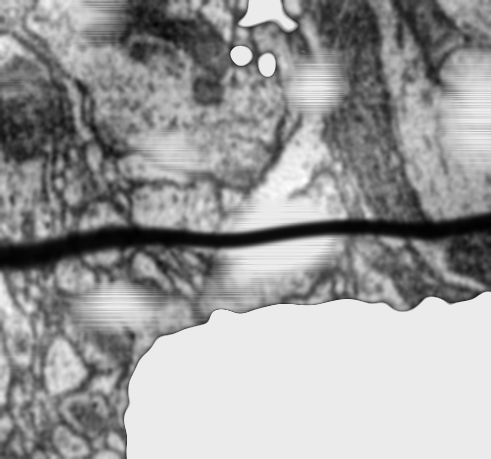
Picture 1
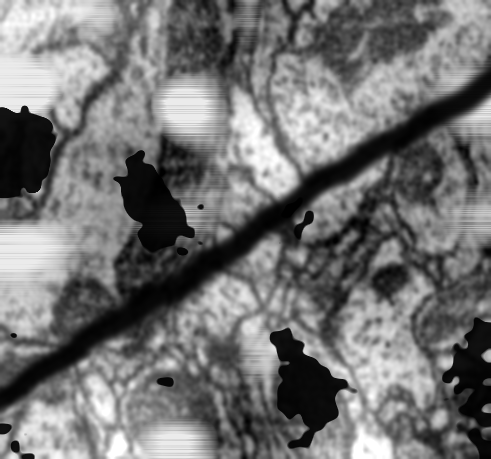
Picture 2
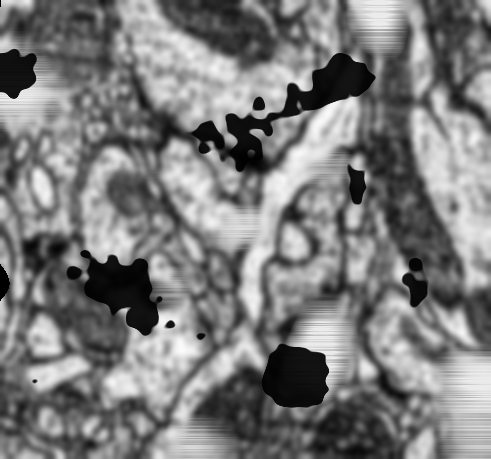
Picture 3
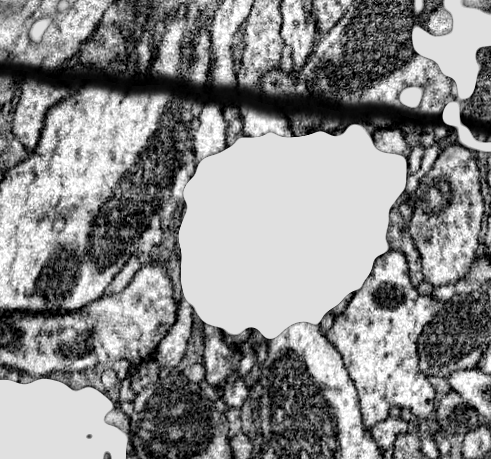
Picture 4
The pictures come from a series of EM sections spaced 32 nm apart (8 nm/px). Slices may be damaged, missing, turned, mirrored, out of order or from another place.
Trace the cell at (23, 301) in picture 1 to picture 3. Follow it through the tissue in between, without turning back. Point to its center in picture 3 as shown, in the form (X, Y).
(90, 325)

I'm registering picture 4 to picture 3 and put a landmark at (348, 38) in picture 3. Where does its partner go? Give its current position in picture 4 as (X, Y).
(235, 61)

